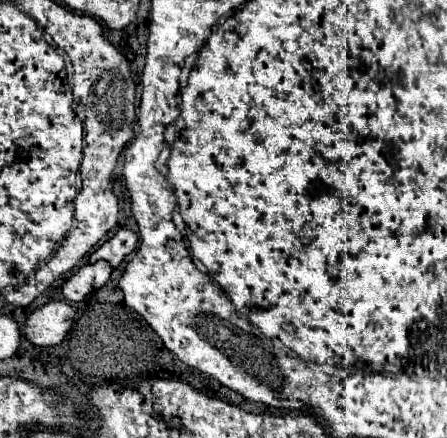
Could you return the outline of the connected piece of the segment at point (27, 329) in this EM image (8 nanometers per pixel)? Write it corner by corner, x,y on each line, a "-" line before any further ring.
50,302
38,310
34,310
26,324
24,324
24,336
34,346
56,346
64,340
68,334
72,322
74,322
76,310
66,302

